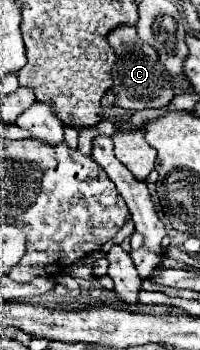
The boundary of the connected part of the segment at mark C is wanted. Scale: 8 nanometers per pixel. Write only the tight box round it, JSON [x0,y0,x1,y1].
[107,26,177,110]

